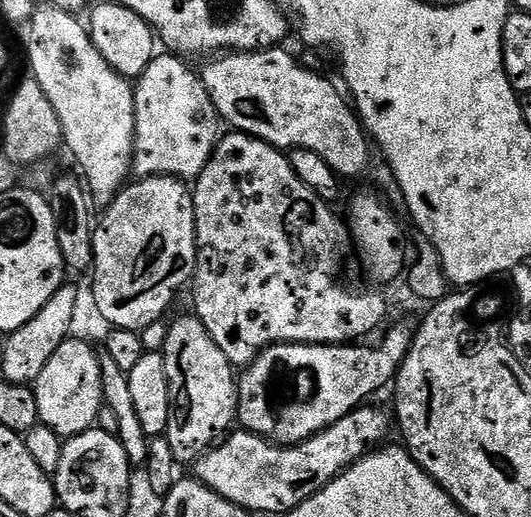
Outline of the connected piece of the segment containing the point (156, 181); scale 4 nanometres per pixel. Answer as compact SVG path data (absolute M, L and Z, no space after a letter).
M159 175L142 177L134 182L123 187L113 203L105 208L102 224L99 222L95 226L92 286L97 307L113 328L141 333L145 327L163 318L174 294L185 283L187 286L191 282L194 264L198 261L198 238L194 232L194 196L183 180Z

